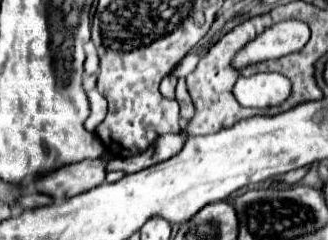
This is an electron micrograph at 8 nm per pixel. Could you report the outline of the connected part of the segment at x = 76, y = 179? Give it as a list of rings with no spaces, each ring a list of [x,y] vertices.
[[[82,160],[78,164],[70,164],[56,172],[50,172],[36,180],[36,188],[42,194],[48,194],[56,202],[68,200],[76,194],[88,192],[106,180],[106,160]]]

